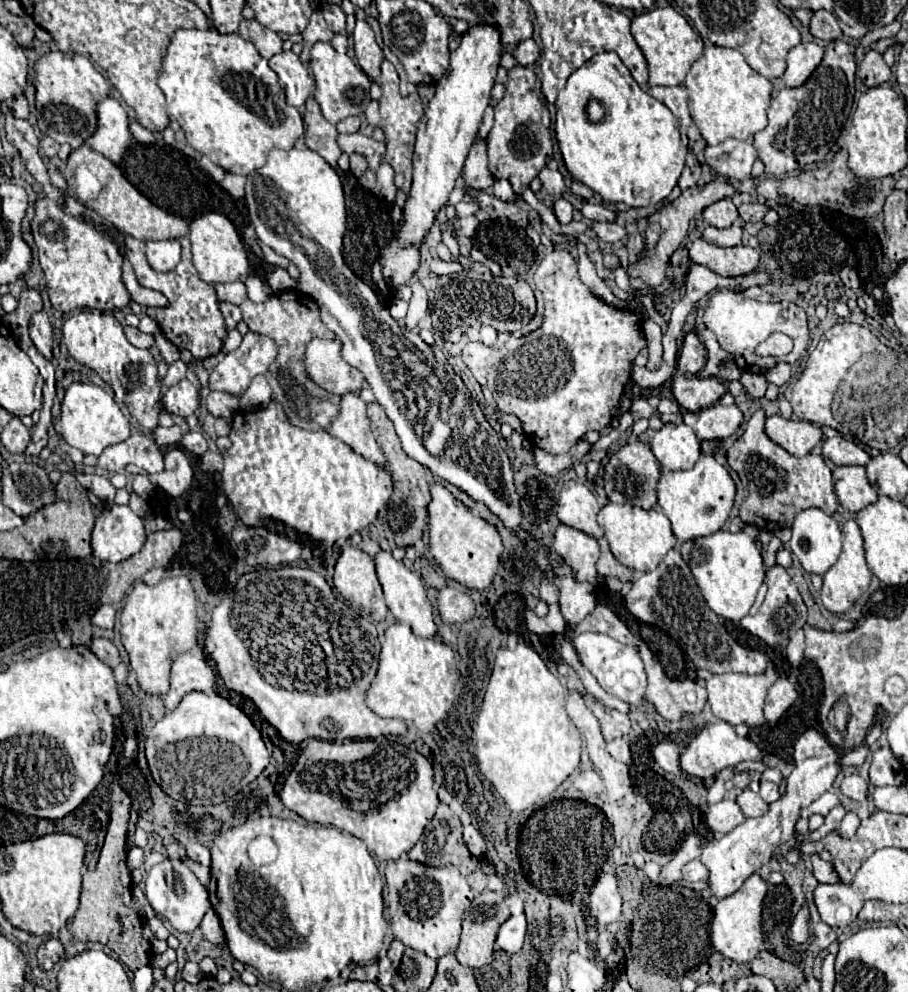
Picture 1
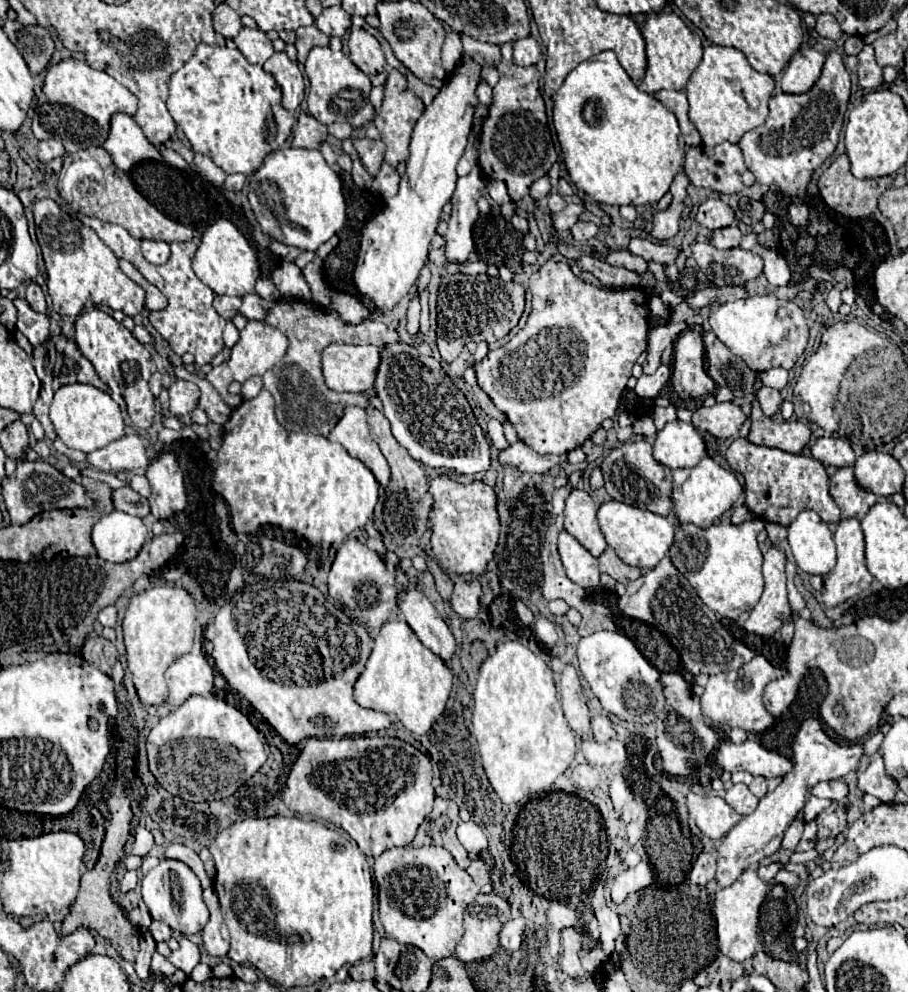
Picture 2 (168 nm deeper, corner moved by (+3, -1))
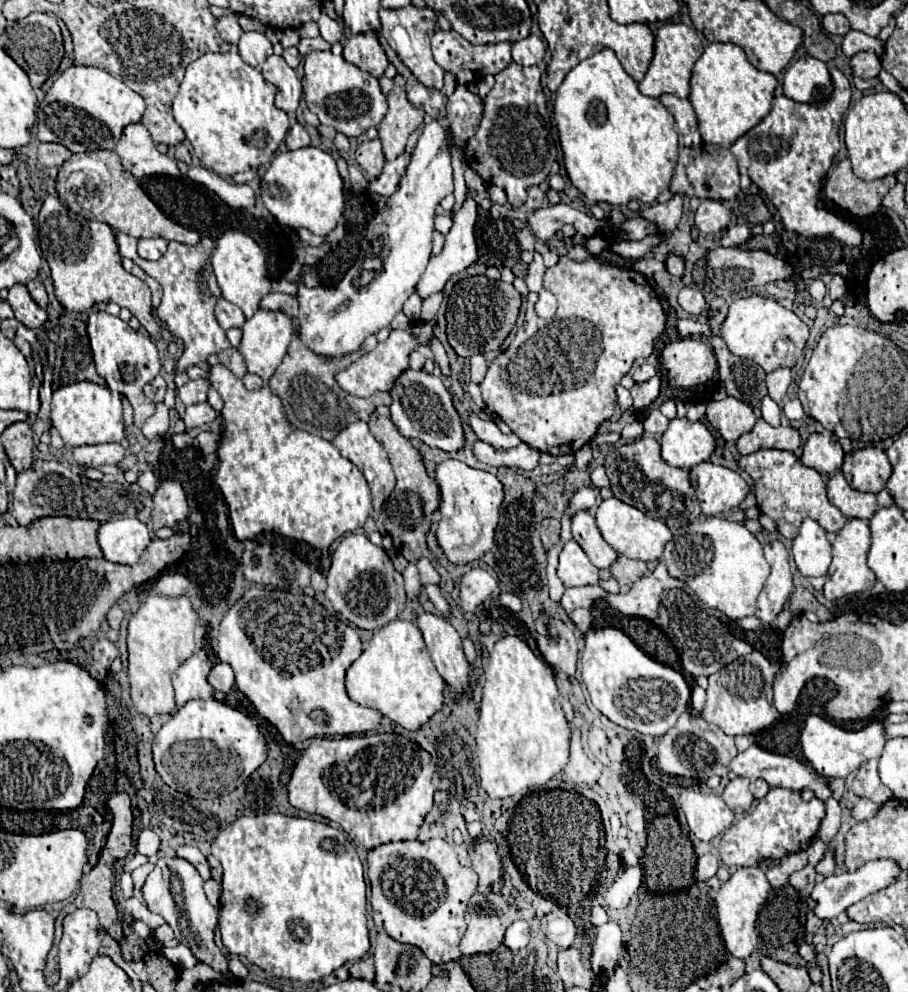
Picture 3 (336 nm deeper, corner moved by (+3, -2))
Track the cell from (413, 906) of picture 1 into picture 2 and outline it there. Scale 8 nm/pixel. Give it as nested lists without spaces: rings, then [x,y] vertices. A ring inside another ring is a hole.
[[[397,847],[375,859],[375,881],[379,887],[379,919],[387,937],[403,945],[419,947],[429,959],[443,959],[455,953],[463,935],[463,913],[479,887],[443,847],[413,849]]]

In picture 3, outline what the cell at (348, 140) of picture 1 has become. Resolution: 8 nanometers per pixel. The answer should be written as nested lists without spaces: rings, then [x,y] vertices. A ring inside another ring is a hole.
[[[367,140],[359,144],[357,148],[357,164],[369,174],[369,176],[379,176],[385,164],[385,156],[381,150],[381,140]]]

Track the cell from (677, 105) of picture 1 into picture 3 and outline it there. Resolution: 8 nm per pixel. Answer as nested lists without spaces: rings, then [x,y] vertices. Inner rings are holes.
[[[663,94],[659,100],[673,114],[675,124],[677,124],[677,132],[683,138],[683,144],[689,148],[700,146],[701,134],[698,130],[697,116],[695,116],[691,102],[677,98],[673,94]]]

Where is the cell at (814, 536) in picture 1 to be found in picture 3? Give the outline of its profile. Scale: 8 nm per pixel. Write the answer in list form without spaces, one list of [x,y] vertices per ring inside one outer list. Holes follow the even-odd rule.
[[[805,520],[793,540],[793,558],[803,576],[825,576],[831,564],[831,542],[815,520]]]

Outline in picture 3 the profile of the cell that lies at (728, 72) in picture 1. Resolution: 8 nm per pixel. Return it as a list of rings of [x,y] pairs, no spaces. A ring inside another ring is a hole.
[[[709,44],[693,66],[689,94],[689,102],[699,118],[703,142],[729,148],[739,136],[757,126],[769,114],[775,88],[775,76],[757,70],[737,44]]]

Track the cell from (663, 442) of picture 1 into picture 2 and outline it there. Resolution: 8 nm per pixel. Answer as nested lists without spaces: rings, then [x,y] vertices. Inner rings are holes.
[[[671,421],[655,439],[653,457],[669,469],[695,467],[705,455],[705,443],[691,423]]]

